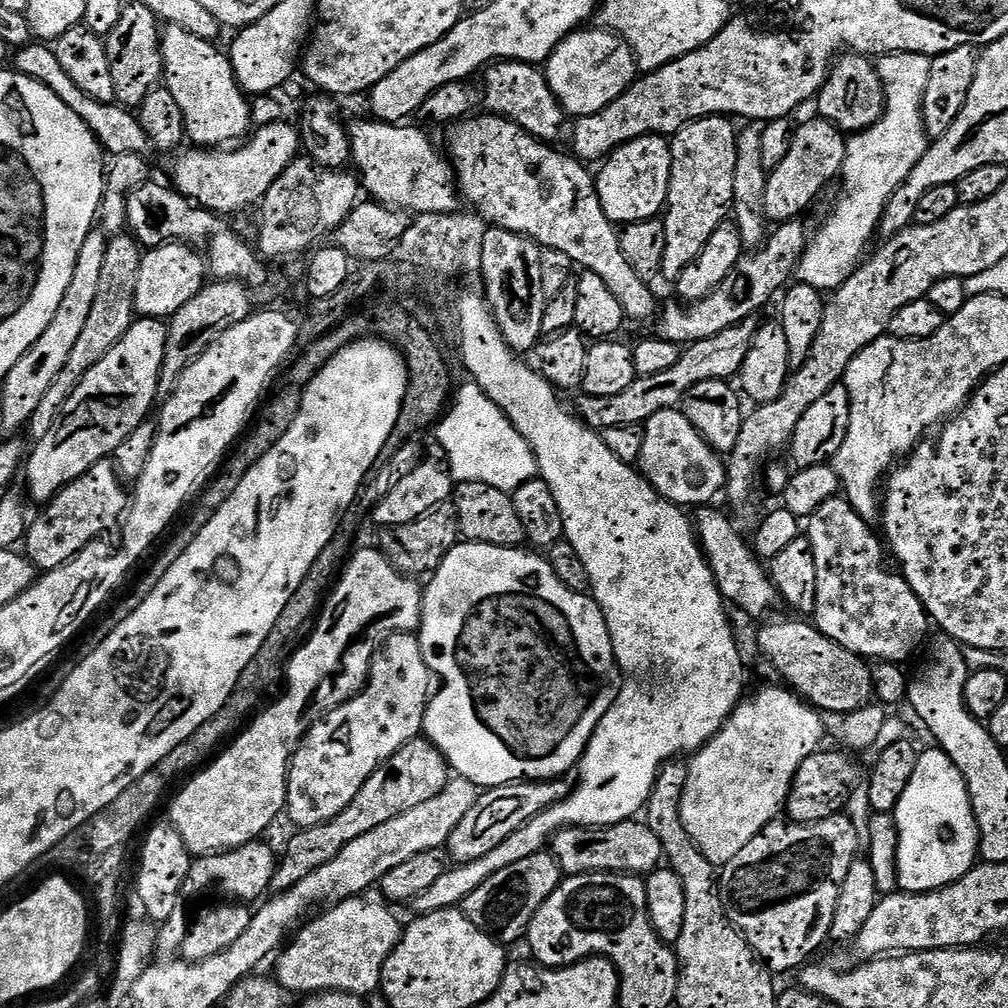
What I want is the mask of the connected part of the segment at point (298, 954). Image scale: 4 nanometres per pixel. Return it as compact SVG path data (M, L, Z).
M353 898L333 903L325 911L329 911L325 916L320 916L308 926L306 924L301 927L291 943L275 957L277 960L274 978L281 984L285 992L289 994L295 994L295 992L304 992L300 994L349 992L351 996L368 998L371 992L381 991L384 982L384 967L392 951L400 942L402 923L400 924L399 918L388 909L391 907L387 903L375 904L372 900L364 899L368 898Z

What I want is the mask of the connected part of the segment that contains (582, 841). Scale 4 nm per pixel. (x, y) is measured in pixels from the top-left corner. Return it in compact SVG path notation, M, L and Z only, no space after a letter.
M636 818L597 828L564 828L552 837L550 854L560 863L560 871L565 877L585 872L647 874L661 867L664 860L658 834L654 834L648 823Z

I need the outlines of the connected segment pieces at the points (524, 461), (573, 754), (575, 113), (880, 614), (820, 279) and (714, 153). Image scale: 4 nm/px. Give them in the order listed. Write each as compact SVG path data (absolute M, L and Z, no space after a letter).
M467 383L461 388L459 385L450 407L445 411L435 429L436 436L444 447L443 455L446 457L448 470L452 473L453 481L494 486L498 490L511 494L518 486L530 482L537 475L536 455L526 442L526 438L522 438L522 434L509 422L506 413L476 383Z
M461 542L454 545L450 554L431 573L432 580L423 589L424 609L420 615L418 635L422 654L426 658L426 666L437 681L444 685L440 693L431 697L428 712L424 716L424 732L427 739L439 748L451 771L457 777L475 784L477 789L487 790L501 788L503 784L517 782L551 782L563 777L577 767L580 757L592 741L597 726L604 720L604 715L612 709L618 691L618 665L614 646L610 642L610 630L602 610L596 605L591 595L575 592L560 581L558 574L548 565L543 555L531 551L520 552L519 547L499 548L493 544L473 544Z
M611 30L571 32L546 61L548 85L569 117L593 116L614 102L637 79L636 55L627 40Z
M837 494L806 520L806 535L814 550L814 567L818 570L818 598L814 625L826 638L861 656L868 662L887 662L903 665L916 651L921 651L929 635L930 621L924 603L904 581L903 575L888 572L884 565L886 548L881 537L872 533L873 525L863 520L843 495Z
M894 52L879 57L876 72L884 83L886 111L874 126L868 127L866 131L853 133L847 139L846 158L840 175L842 180L845 179L844 192L836 204L834 214L817 233L813 233L805 247L803 257L794 273L799 283L814 286L815 289L823 292L833 292L852 276L861 263L866 246L879 229L881 216L885 212L888 200L898 186L909 177L911 170L914 170L914 166L925 156L925 151L928 149L930 140L921 116L921 106L931 69L932 60L917 52Z
M703 116L671 137L672 169L668 202L662 213L666 226L666 254L661 277L675 282L690 262L702 254L710 234L729 219L734 198L734 162L738 162L738 128L727 116Z

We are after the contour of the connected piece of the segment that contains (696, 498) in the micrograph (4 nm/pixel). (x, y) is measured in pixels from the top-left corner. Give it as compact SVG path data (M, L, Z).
M679 407L658 410L654 418L650 418L642 426L644 441L642 442L642 454L640 455L639 471L644 479L649 480L653 490L660 496L674 504L681 506L708 506L713 503L716 495L723 493L726 488L728 470L721 453L713 450L704 440L702 434L698 432L695 426L686 418Z

